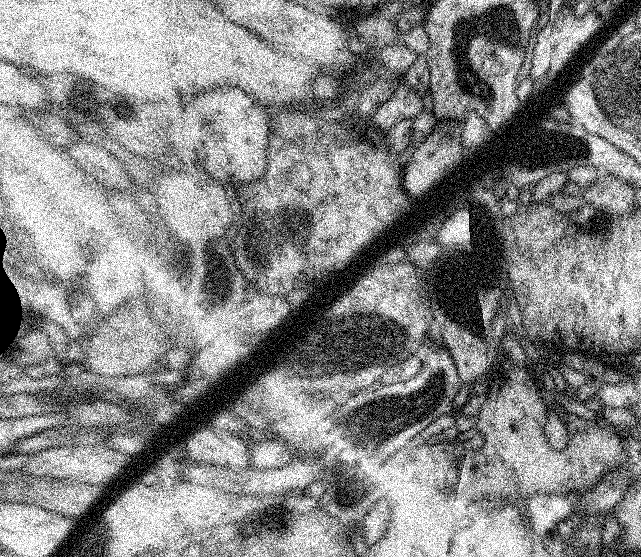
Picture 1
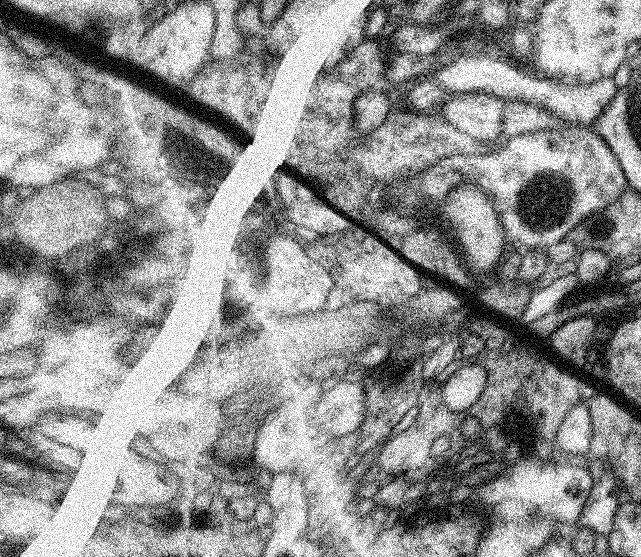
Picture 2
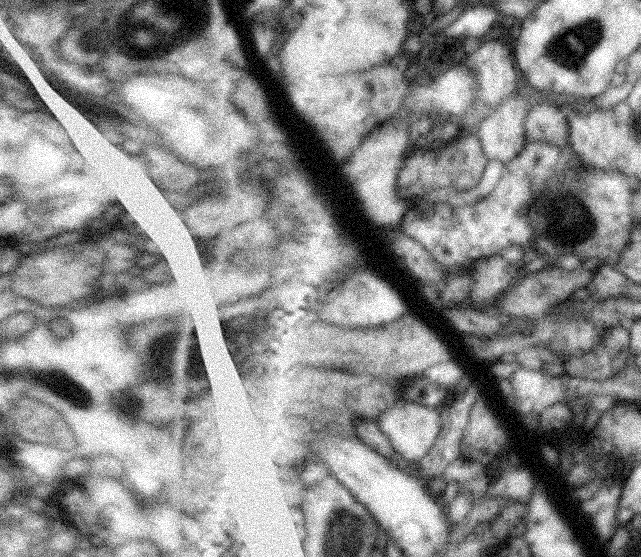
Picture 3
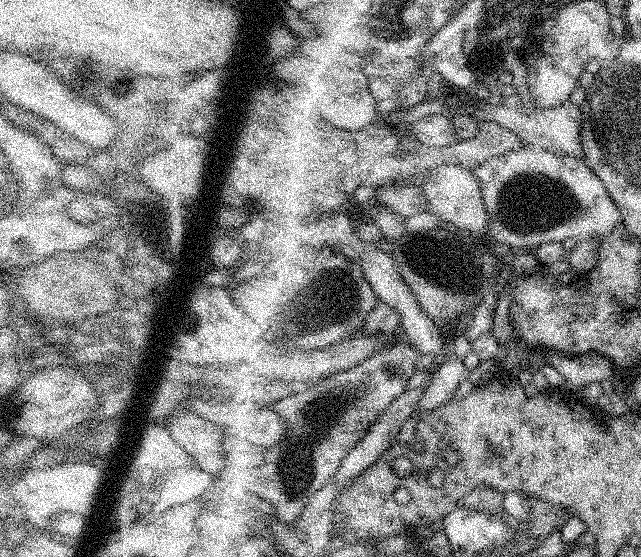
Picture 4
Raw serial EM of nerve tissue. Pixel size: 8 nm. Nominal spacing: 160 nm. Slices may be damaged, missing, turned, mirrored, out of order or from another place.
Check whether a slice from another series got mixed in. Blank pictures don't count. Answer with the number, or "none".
none

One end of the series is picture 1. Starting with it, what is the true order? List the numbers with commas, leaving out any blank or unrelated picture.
1, 4, 2, 3

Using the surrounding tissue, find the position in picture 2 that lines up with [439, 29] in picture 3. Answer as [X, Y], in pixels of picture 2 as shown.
[402, 21]

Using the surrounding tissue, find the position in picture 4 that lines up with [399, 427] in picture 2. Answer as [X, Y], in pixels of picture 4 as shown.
[371, 462]

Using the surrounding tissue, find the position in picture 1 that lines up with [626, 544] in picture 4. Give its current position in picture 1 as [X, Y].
[635, 548]

